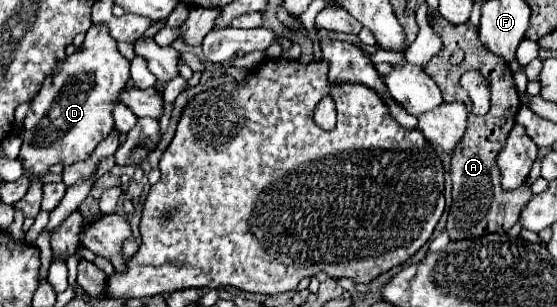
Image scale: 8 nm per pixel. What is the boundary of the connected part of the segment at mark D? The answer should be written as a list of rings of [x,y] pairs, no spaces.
[[[92,24],[84,44],[66,60],[60,60],[56,72],[44,80],[42,90],[30,102],[24,118],[24,142],[20,160],[24,172],[38,176],[48,174],[52,164],[70,166],[88,160],[94,148],[108,136],[114,126],[112,110],[116,96],[130,78],[130,62],[118,52],[106,24]]]

